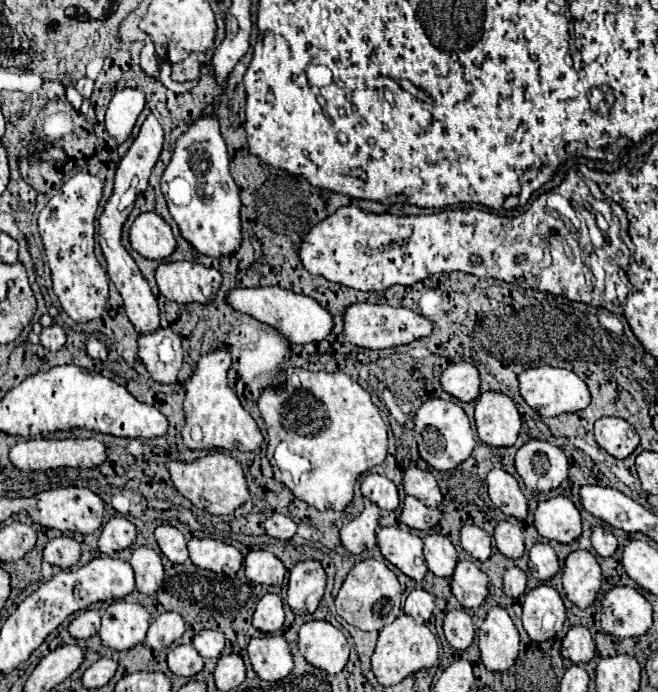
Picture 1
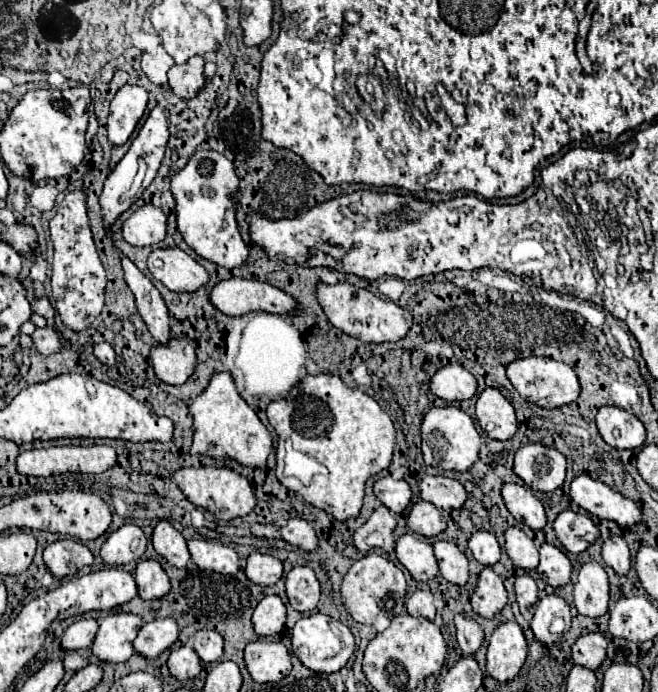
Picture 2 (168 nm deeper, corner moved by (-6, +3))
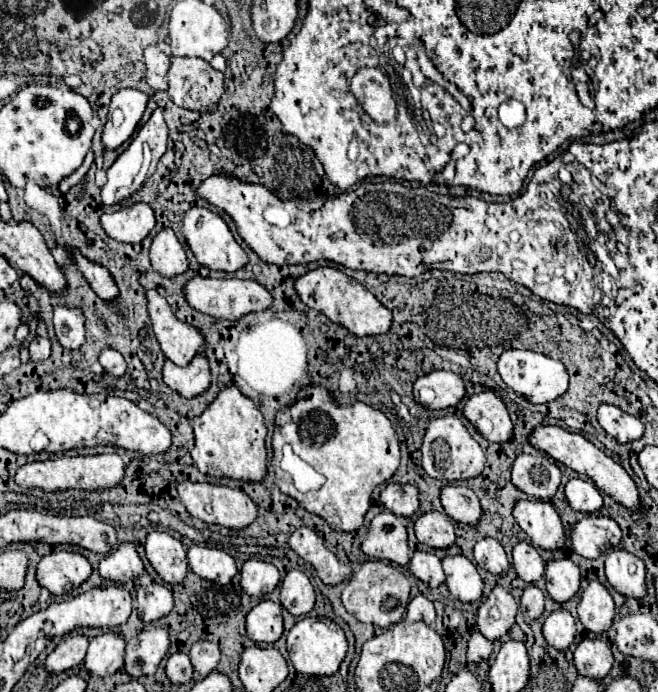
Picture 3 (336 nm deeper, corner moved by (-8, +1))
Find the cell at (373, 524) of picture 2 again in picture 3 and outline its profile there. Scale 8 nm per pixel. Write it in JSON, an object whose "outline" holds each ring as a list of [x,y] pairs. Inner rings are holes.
{"outline":[[[388,510],[374,516],[368,534],[362,542],[362,550],[372,558],[408,566],[410,548],[408,548],[408,532],[404,520]]]}

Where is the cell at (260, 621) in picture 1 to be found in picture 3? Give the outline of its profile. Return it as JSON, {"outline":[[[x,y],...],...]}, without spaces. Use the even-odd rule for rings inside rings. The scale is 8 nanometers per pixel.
{"outline":[[[262,600],[246,616],[248,638],[256,644],[274,644],[282,630],[282,606],[272,600]]]}

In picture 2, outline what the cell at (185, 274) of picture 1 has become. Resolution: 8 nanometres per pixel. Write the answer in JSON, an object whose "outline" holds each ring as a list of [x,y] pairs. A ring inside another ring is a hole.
{"outline":[[[158,248],[148,256],[148,270],[172,292],[194,292],[208,284],[210,274],[180,248]]]}

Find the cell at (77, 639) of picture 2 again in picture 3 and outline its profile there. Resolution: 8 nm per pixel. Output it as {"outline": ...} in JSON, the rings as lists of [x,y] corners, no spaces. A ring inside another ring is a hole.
{"outline":[[[72,636],[72,638],[64,640],[48,654],[48,658],[44,662],[46,672],[50,672],[50,676],[54,676],[54,674],[60,674],[60,672],[66,672],[66,670],[78,666],[86,656],[86,648],[88,648],[88,638],[84,638],[84,636]]]}

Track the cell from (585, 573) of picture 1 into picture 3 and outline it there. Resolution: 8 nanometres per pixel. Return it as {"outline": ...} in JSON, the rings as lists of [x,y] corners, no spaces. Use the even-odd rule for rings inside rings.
{"outline":[[[592,580],[588,584],[578,604],[578,616],[582,626],[594,634],[602,634],[612,626],[614,600],[604,584],[600,584],[598,580]]]}

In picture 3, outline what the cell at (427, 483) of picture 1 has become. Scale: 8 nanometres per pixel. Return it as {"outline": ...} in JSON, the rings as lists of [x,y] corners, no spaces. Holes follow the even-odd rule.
{"outline":[[[450,484],[442,488],[442,506],[446,510],[446,514],[462,524],[478,524],[480,516],[482,516],[482,506],[478,496],[474,494],[472,488],[466,486],[458,486],[458,484]]]}

